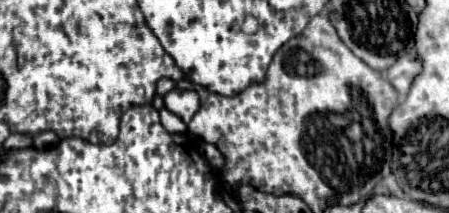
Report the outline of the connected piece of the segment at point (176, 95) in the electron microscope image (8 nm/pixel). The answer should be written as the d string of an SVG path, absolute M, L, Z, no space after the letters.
M172 89L170 93L164 95L164 105L168 111L176 113L178 117L182 117L186 123L194 117L194 113L198 111L198 95L194 91L182 91L182 89Z

